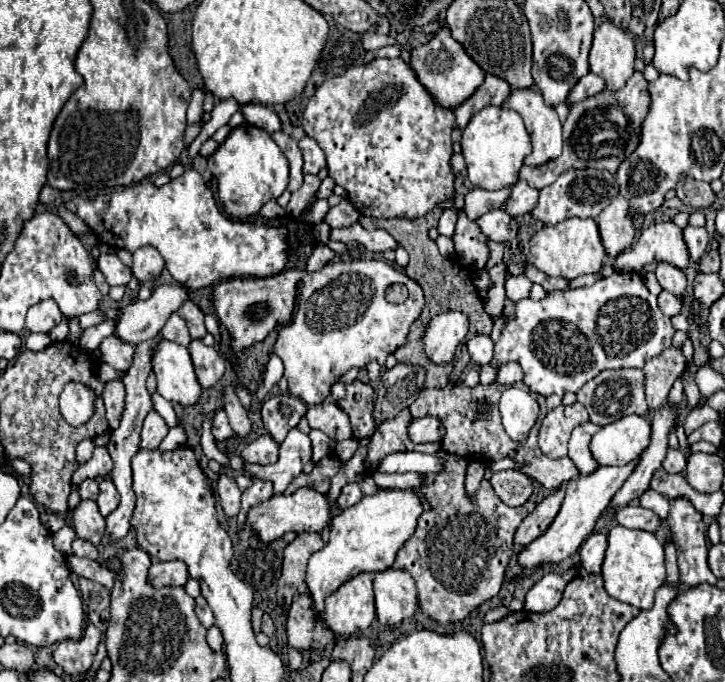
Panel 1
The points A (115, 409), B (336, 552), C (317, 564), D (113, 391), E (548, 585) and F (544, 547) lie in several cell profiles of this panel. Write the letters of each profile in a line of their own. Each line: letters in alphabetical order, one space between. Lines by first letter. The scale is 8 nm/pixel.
A D
B C
E
F

